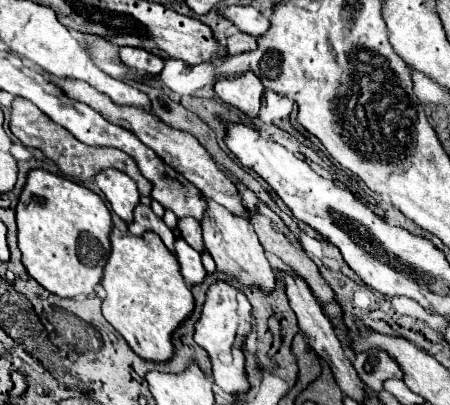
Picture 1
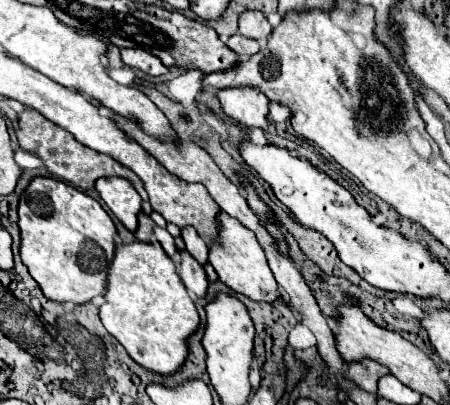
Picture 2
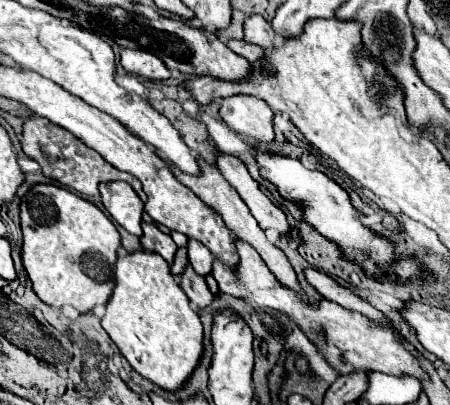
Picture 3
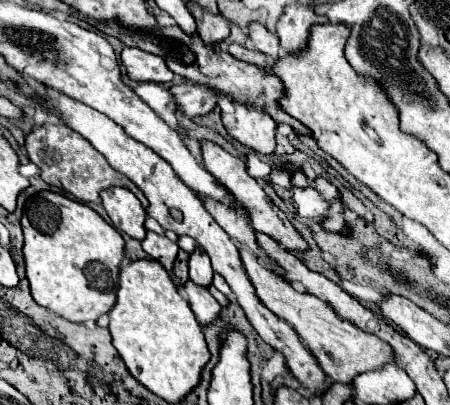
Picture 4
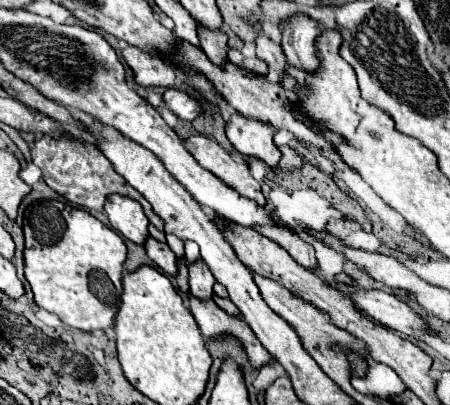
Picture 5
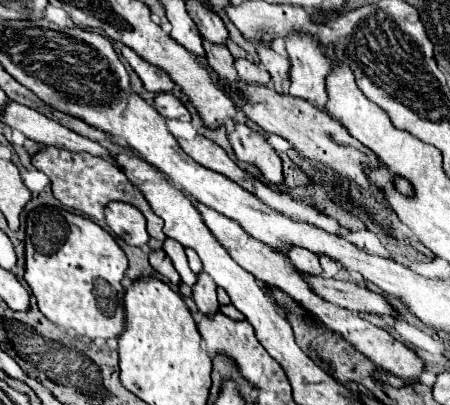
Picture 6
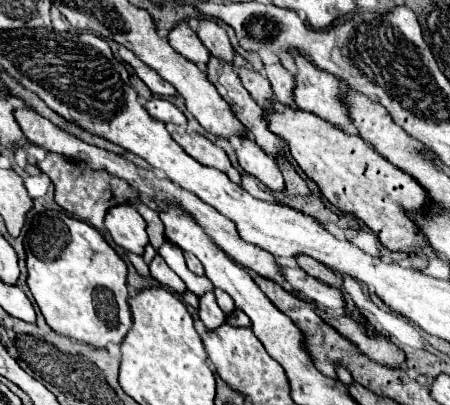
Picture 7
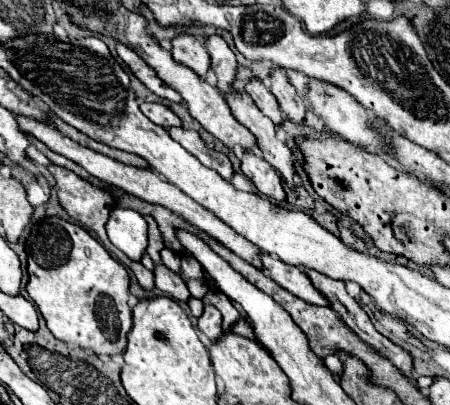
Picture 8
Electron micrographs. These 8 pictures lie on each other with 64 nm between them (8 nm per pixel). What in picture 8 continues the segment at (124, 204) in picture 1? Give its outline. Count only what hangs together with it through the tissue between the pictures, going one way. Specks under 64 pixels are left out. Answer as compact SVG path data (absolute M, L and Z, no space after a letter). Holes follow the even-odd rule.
M114 208L106 222L110 242L130 260L140 262L148 246L148 224L136 210Z

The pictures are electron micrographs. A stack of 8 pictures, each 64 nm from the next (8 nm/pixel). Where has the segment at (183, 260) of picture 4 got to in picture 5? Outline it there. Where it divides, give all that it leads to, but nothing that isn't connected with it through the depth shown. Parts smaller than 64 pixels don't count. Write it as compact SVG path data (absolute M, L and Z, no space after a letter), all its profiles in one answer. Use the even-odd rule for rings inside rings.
M178 262L178 276L176 276L176 284L180 288L182 294L188 292L188 270L186 270L186 262Z

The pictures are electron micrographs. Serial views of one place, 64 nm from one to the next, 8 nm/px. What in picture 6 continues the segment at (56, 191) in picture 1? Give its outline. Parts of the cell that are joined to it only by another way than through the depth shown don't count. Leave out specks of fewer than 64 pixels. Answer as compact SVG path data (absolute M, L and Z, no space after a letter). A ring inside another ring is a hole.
M42 206L26 220L26 274L40 312L80 338L120 338L124 332L124 274L128 260L96 222L68 210Z

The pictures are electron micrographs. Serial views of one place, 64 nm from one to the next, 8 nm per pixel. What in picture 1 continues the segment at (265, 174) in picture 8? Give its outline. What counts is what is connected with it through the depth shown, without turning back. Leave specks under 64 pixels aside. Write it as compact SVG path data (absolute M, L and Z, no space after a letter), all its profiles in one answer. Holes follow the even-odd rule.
M244 74L236 80L220 80L216 82L214 90L224 104L230 104L250 120L258 118L260 104L264 98L264 86L256 76Z

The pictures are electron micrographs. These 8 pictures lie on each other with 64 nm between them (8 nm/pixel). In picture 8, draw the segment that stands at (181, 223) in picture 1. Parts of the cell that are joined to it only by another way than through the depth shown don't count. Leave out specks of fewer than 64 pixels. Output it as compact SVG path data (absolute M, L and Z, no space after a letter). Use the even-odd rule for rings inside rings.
M206 306L206 308L204 308L204 314L198 318L198 328L200 328L200 332L202 332L210 342L218 342L220 336L222 336L220 324L222 324L220 312L218 312L216 308L212 308L212 306Z

